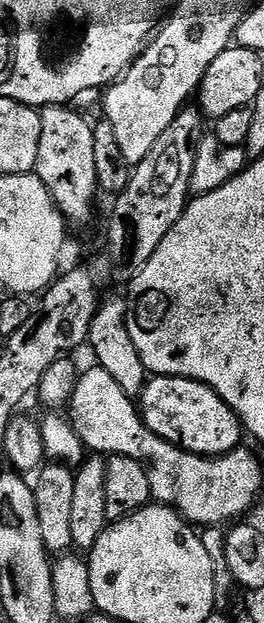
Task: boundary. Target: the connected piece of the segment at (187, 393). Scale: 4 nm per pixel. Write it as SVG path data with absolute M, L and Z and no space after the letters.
M152 376L147 381L143 392L138 397L138 407L143 415L144 424L154 434L158 434L163 440L170 440L173 444L185 448L188 452L194 452L198 456L219 458L227 452L233 452L241 447L246 429L241 423L236 411L230 407L209 384L201 380L191 380L185 376Z

